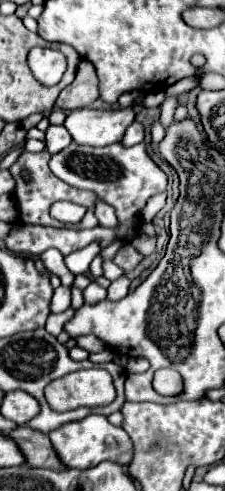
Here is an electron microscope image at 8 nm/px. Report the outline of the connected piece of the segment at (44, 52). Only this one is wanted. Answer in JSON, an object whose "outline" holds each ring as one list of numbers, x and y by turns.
{"outline":[[34,47,27,57,32,74,42,85,56,85,66,71,66,57,48,47]]}

